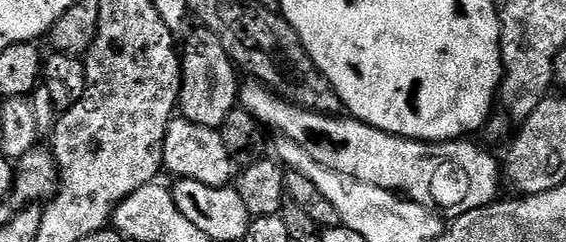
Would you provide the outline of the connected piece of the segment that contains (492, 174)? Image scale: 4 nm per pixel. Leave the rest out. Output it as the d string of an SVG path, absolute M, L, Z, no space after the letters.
M254 79L242 82L239 105L250 112L261 126L268 130L276 129L279 137L297 143L297 147L305 147L321 167L398 193L444 218L454 219L469 211L477 211L477 207L489 205L500 196L500 158L498 161L493 154L478 149L471 139L428 143L398 137L356 121L350 115L314 113L311 109L303 109Z

